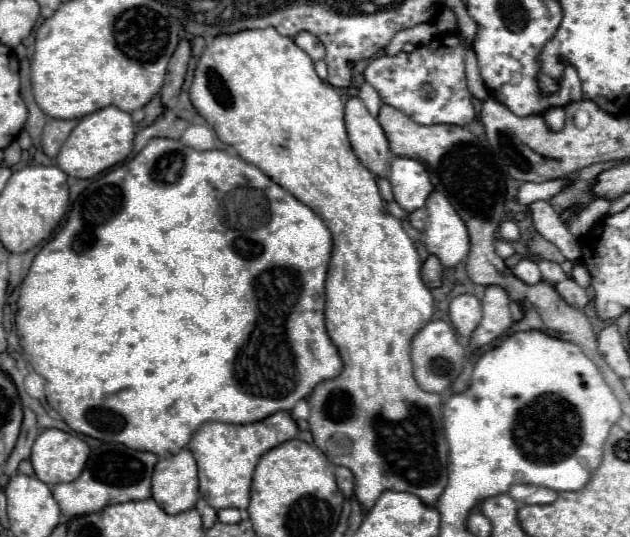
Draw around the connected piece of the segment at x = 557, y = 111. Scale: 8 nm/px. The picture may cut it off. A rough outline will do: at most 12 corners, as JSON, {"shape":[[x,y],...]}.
{"shape":[[563,107],[545,113],[551,131],[561,131],[565,123]]}

